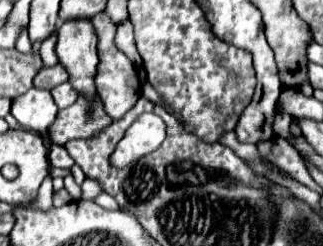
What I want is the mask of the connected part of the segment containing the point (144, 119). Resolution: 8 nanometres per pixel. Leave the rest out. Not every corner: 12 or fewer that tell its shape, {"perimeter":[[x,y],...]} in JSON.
{"perimeter":[[143,113],[119,141],[111,163],[129,165],[157,150],[163,121]]}

